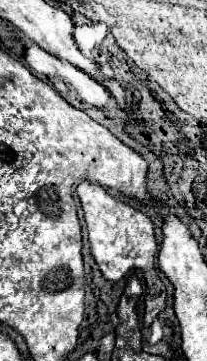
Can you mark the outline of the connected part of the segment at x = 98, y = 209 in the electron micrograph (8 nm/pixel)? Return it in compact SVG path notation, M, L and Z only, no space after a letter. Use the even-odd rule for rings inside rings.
M87 180L77 186L77 196L85 212L91 254L105 280L119 282L131 272L131 252L159 252L153 222L141 210L113 198L105 192L105 188L99 184L89 184Z

